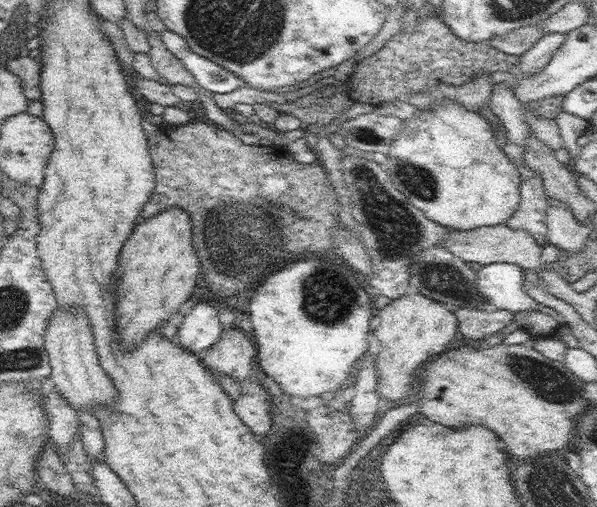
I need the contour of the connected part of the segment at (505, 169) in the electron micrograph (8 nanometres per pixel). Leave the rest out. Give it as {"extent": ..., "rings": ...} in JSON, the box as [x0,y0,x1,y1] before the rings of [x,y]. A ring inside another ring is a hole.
{"extent":[385,98,522,231],"rings":[[[454,98],[440,100],[433,108],[429,110],[419,110],[412,118],[405,120],[402,129],[395,135],[386,156],[387,161],[385,168],[391,177],[391,182],[396,186],[396,189],[401,191],[414,207],[421,209],[428,219],[431,219],[441,226],[446,226],[452,230],[466,231],[476,229],[480,226],[504,224],[519,206],[521,200],[519,189],[522,182],[520,173],[518,172],[519,166],[515,161],[508,158],[506,152],[498,146],[496,136],[494,135],[494,128],[492,128],[490,122],[486,120],[486,117],[482,116],[480,112],[466,109],[461,103],[456,102]]]}

